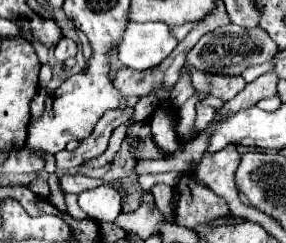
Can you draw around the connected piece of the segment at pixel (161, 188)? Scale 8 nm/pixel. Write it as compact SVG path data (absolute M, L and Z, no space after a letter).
M158 183L154 185L150 191L155 197L157 208L165 216L166 220L171 221L171 209L169 204L173 197L172 189L165 184Z

